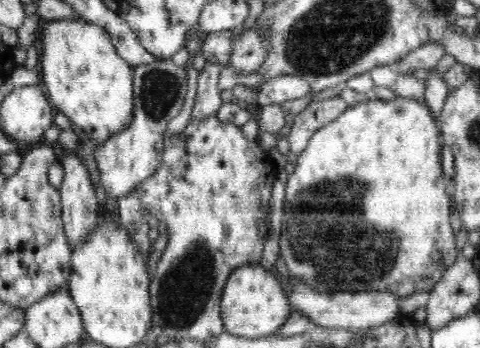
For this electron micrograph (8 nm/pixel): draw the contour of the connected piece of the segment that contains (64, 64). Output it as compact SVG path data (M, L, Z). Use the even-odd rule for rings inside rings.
M83 19L45 21L38 39L41 86L54 110L63 113L83 137L104 143L134 118L134 78L130 64L118 55L109 35Z

